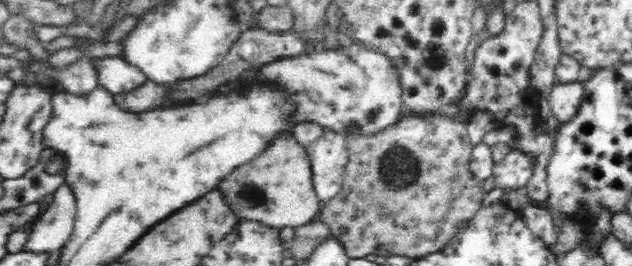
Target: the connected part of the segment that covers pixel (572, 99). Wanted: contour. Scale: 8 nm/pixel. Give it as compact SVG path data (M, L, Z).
M579 82L557 83L548 97L549 109L557 122L562 124L569 121L579 111L583 101L583 93L582 84Z

